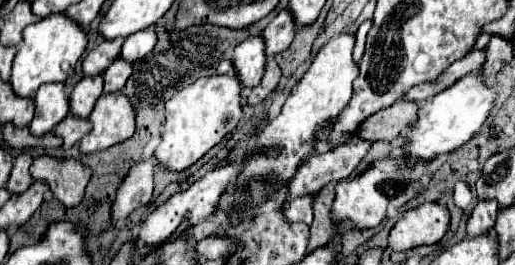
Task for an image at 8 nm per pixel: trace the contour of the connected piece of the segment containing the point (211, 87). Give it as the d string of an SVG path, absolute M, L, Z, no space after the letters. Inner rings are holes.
M211 75L197 79L165 103L165 125L155 159L169 171L185 171L215 147L241 119L241 83L235 75Z

